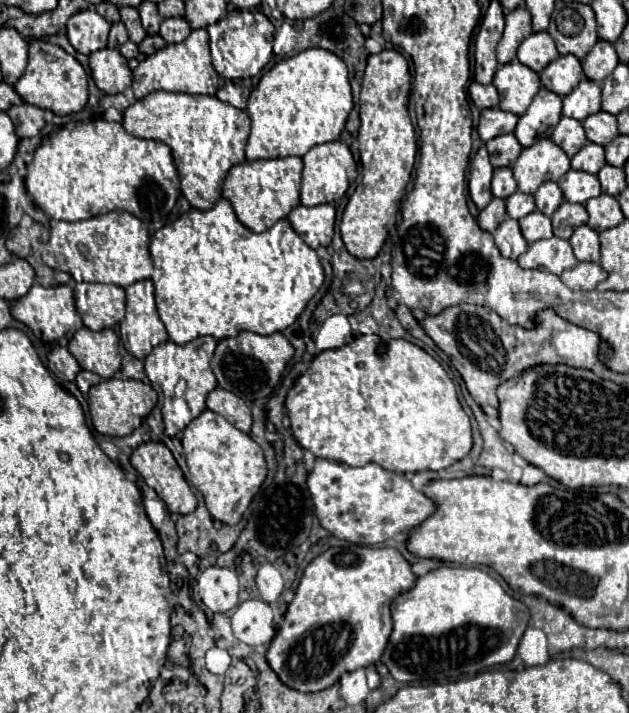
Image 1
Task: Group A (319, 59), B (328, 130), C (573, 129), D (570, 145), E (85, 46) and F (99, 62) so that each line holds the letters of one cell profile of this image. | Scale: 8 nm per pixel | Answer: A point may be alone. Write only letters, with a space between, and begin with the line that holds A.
A B
C D
E
F

